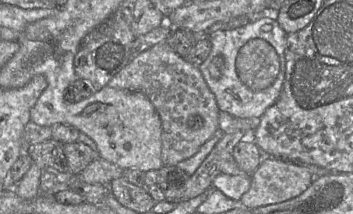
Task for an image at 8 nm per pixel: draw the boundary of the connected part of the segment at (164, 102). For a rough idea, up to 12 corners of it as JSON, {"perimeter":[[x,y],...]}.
{"perimeter":[[161,42],[107,84],[141,92],[162,125],[163,166],[219,128],[200,69]]}

